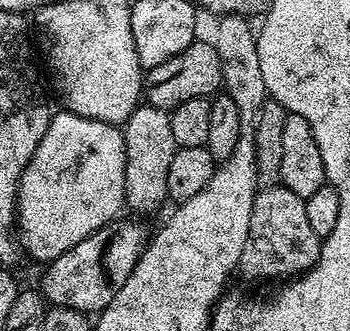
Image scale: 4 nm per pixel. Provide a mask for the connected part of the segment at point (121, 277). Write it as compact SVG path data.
M119 218L88 234L84 242L76 242L72 250L45 265L46 273L42 276L40 291L46 297L47 305L68 306L87 314L103 312L108 302L116 298L120 286L128 282L136 262L142 256L143 247L142 228L134 220Z

